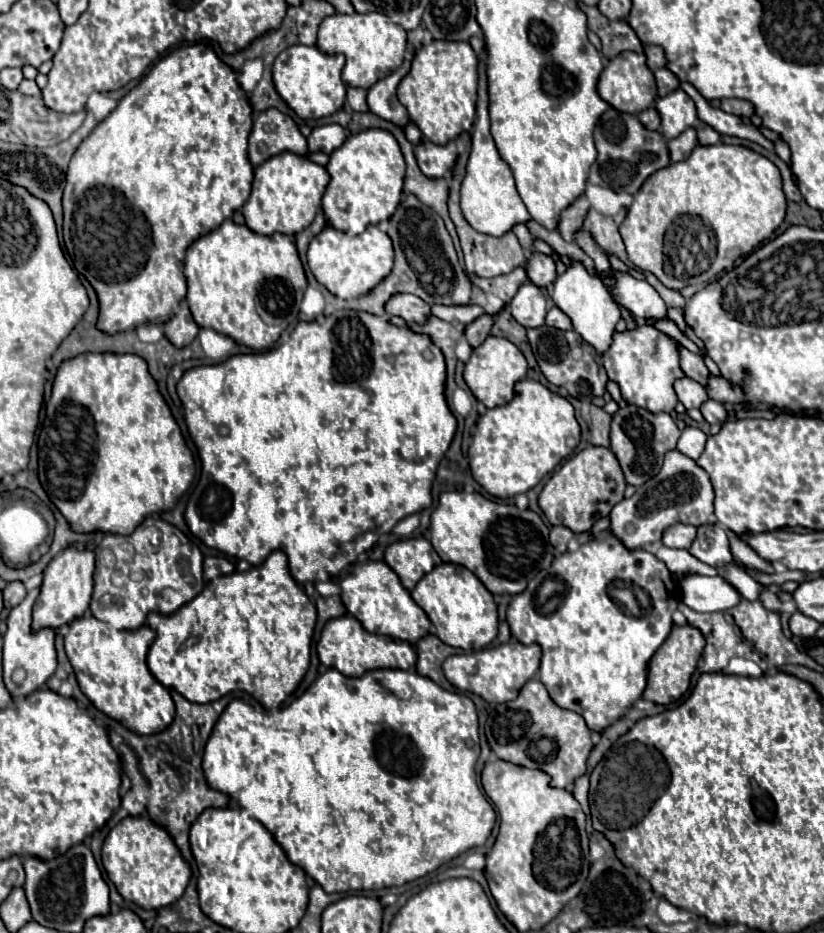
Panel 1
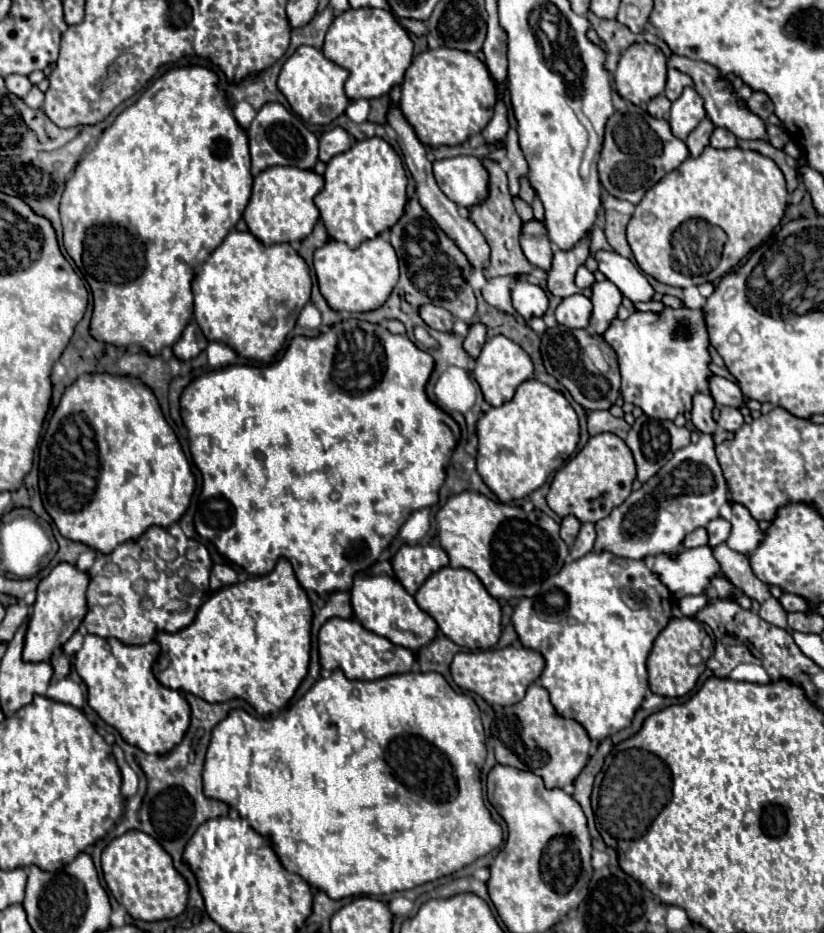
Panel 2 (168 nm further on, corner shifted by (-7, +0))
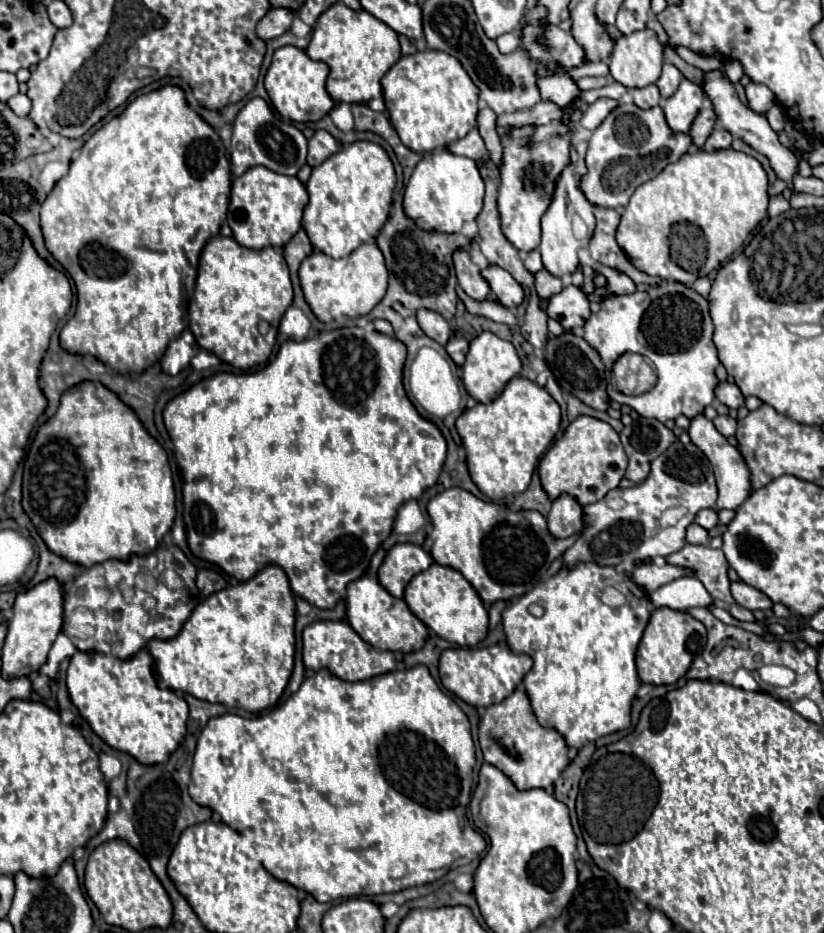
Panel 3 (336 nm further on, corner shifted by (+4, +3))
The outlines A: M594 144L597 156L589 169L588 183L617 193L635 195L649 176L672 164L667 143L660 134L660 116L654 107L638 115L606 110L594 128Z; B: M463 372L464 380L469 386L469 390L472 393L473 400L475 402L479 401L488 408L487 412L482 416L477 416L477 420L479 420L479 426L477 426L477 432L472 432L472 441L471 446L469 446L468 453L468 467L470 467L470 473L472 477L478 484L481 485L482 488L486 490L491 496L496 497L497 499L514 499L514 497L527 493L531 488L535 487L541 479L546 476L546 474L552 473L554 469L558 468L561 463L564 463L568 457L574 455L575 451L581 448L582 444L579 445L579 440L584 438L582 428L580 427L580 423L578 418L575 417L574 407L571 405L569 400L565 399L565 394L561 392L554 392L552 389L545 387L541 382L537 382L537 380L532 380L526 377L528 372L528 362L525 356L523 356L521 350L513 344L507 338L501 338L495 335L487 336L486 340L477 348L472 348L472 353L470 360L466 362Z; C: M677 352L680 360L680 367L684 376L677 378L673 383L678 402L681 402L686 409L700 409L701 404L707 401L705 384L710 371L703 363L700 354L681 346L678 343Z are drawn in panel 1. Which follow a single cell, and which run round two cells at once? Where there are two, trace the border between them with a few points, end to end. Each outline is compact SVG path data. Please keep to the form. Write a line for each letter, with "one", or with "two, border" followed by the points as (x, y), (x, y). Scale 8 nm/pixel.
A: two, border (638, 115), (637, 119), (646, 128), (659, 131)
B: two, border (526, 377), (514, 386), (513, 396), (509, 401), (488, 409)
C: two, border (684, 376), (686, 375), (698, 381), (704, 387)

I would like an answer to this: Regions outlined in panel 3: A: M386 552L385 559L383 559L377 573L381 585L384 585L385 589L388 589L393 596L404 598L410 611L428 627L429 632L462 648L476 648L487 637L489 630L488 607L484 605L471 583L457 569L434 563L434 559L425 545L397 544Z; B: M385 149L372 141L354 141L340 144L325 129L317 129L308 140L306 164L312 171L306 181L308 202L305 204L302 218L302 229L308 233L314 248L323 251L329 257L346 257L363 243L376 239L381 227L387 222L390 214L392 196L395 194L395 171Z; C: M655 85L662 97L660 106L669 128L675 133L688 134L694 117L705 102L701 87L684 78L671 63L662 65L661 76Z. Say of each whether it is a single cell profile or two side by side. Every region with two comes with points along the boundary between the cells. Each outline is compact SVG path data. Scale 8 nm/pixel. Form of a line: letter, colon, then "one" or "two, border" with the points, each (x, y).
A: two, border (433, 563), (425, 570), (419, 572), (404, 587), (404, 597)
B: two, border (341, 145), (335, 152), (312, 168)
C: two, border (683, 77), (674, 92), (662, 100)

